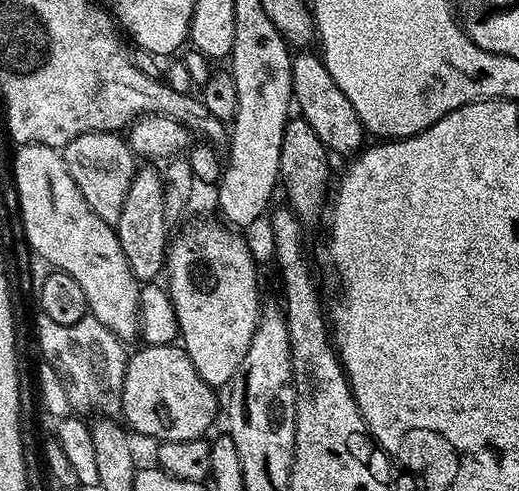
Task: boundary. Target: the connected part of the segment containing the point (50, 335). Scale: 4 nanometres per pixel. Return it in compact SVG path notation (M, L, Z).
M38 311L36 315L36 318L35 315L33 318L35 346L39 348L40 359L51 365L62 380L72 411L79 414L93 412L92 414L99 413L106 417L116 417L122 411L121 395L129 357L123 348L124 343L90 312L84 314L81 320L75 321L71 325L58 324L57 321L50 319L48 313L43 311Z

